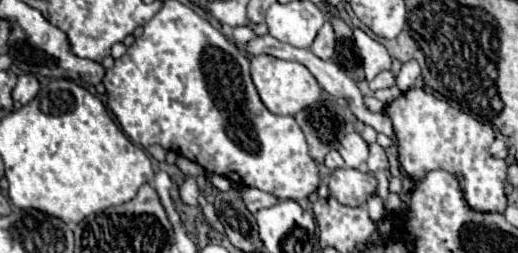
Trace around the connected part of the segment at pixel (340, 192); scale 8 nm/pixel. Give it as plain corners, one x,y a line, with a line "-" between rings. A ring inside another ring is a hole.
342,167
330,173
328,189
342,205
366,205
368,195
376,191
376,179
358,169

